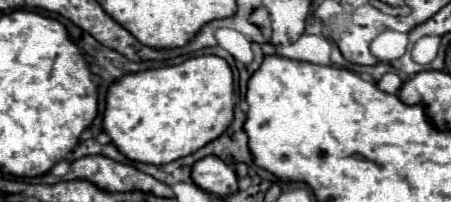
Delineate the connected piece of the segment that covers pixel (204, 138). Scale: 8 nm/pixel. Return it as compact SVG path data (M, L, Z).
M197 56L179 66L127 74L107 92L103 130L135 162L169 164L217 140L233 122L233 72L225 58Z

